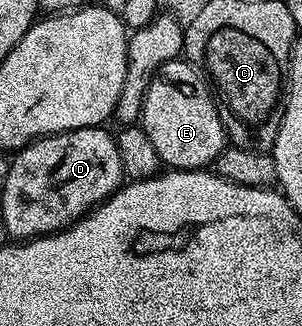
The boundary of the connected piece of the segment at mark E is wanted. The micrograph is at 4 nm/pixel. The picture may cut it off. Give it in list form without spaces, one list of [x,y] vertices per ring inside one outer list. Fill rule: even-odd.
[[[188,59],[168,62],[151,78],[143,98],[139,126],[151,138],[155,154],[169,170],[196,172],[205,170],[227,147],[227,133],[219,105],[206,77]]]

